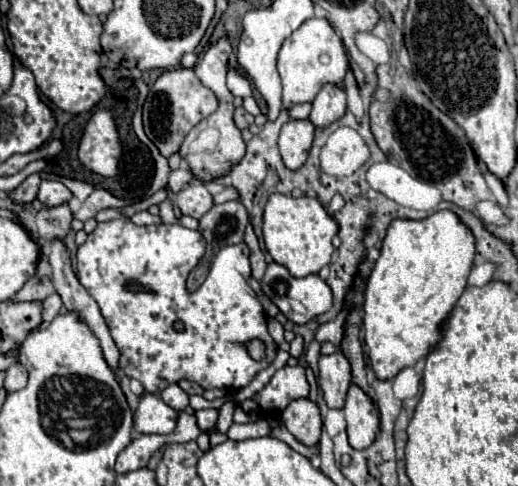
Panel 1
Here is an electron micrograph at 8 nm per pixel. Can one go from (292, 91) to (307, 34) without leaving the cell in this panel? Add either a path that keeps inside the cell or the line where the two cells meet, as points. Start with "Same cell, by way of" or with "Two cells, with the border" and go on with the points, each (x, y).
Same cell, by way of (290, 63)

